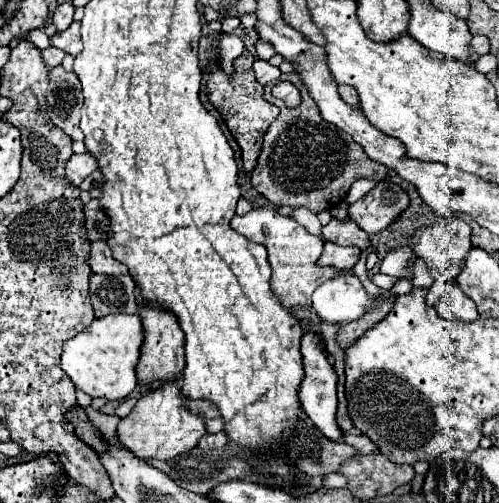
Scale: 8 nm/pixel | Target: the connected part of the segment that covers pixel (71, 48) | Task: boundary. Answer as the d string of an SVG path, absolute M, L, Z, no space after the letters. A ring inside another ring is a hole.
M72 22L72 26L64 32L56 32L50 38L50 46L64 50L66 54L80 54L82 52L82 38L80 38L80 22Z

